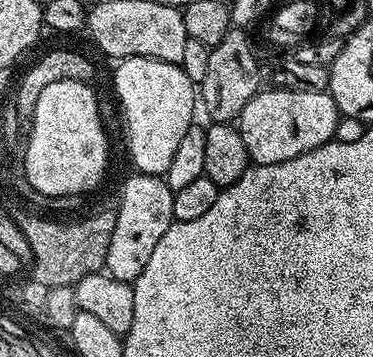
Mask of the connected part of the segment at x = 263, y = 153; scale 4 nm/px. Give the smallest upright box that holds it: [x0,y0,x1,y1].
[237,87,340,165]

